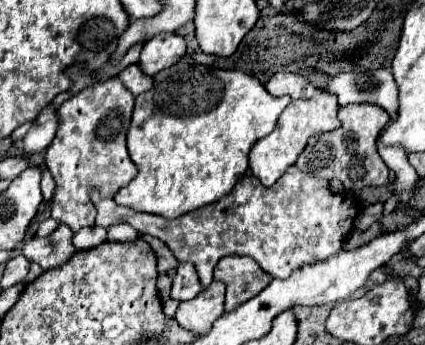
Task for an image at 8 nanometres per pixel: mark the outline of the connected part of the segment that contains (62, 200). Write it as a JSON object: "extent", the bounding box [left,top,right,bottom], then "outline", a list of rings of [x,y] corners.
{"extent":[46,79,136,233],"outline":[[[118,79],[94,85],[94,89],[86,89],[86,93],[76,93],[58,107],[60,127],[56,139],[46,149],[46,165],[58,183],[52,197],[52,217],[72,227],[74,233],[94,225],[96,209],[88,197],[90,187],[100,189],[104,197],[112,197],[136,177],[136,167],[126,149],[132,107],[134,95]]]}

